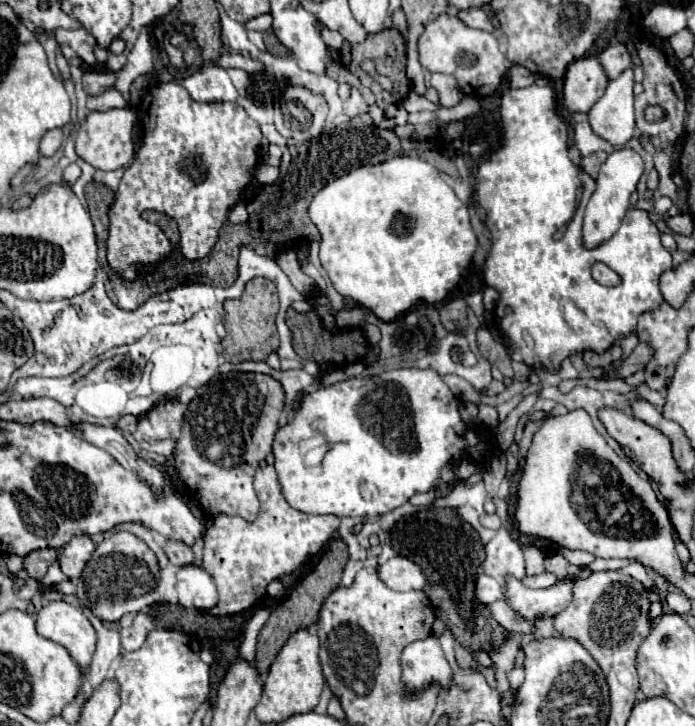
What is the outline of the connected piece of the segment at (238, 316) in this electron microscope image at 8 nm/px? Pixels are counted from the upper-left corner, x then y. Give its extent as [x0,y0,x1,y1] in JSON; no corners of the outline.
[222,277,278,363]

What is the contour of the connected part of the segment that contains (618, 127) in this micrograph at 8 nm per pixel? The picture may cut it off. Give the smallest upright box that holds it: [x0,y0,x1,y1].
[588,69,634,147]

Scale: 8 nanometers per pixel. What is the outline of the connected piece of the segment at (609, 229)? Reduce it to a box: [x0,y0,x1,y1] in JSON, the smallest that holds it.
[582,149,644,249]

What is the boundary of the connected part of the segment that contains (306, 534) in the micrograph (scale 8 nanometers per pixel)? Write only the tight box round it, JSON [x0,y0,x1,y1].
[204,467,340,615]

